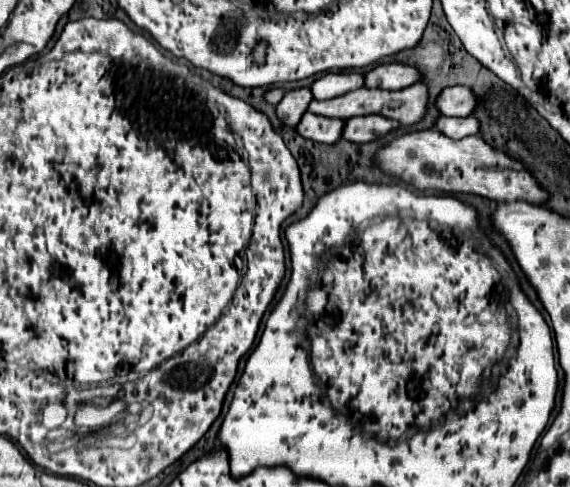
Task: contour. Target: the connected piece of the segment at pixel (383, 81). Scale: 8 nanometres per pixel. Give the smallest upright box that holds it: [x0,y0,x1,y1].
[365,64,419,90]

